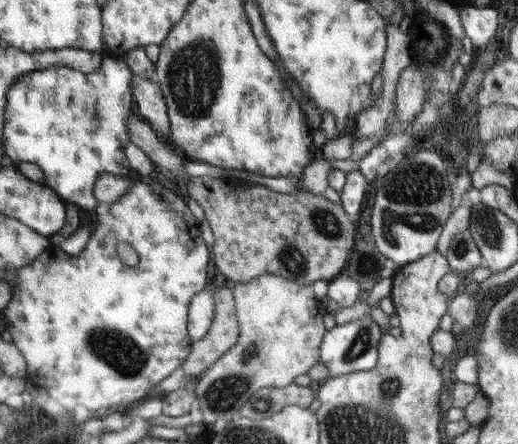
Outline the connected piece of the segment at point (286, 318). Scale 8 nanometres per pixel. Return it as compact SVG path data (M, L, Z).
M262 274L257 276L257 278L250 280L246 283L235 283L233 286L232 292L236 299L236 316L238 317L240 323L240 338L239 342L231 350L227 351L217 362L209 367L208 370L200 377L196 379L196 398L199 399L200 410L202 412L201 420L204 421L206 426L213 425L214 422L217 422L219 418L225 420L230 420L234 416L239 415L241 407L248 402L251 395L255 395L260 388L273 387L273 388L283 388L288 387L290 384L293 384L293 378L299 376L299 374L308 374L307 370L311 366L315 366L319 362L319 346L323 342L323 334L325 332L325 326L323 325L323 316L325 315L325 308L321 308L321 303L317 302L313 298L313 285L312 284L297 284L296 281L287 280L282 276L275 276L273 274Z

